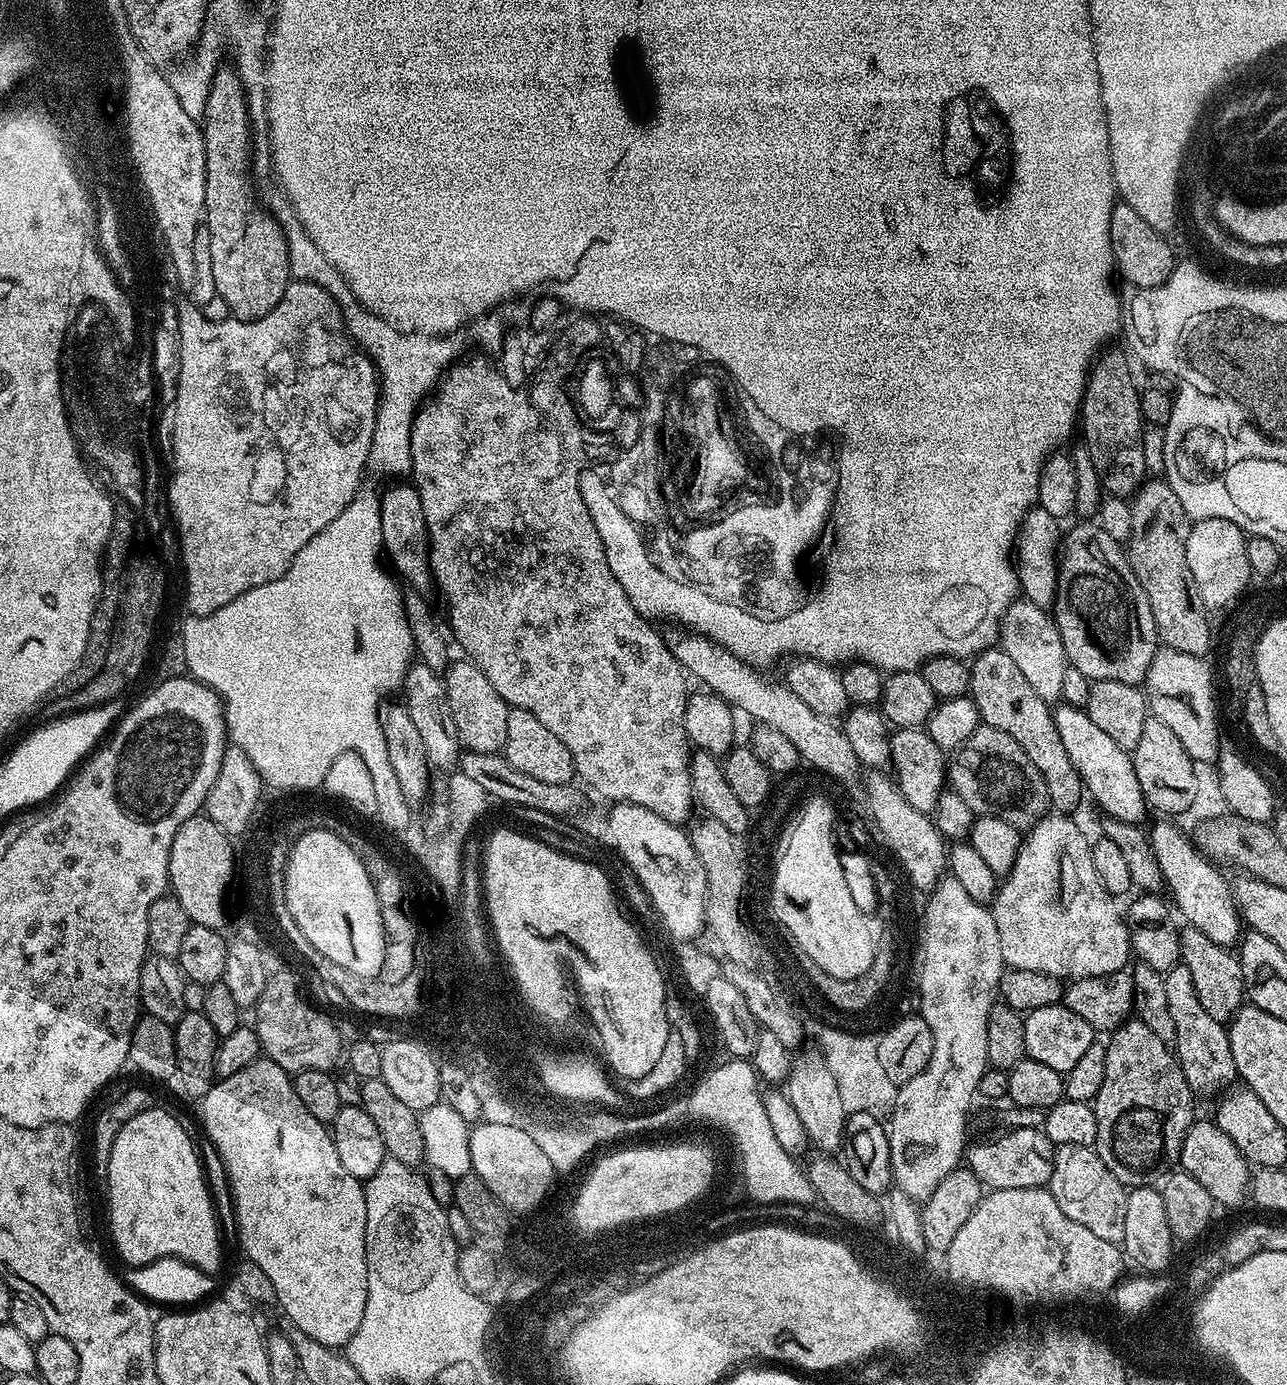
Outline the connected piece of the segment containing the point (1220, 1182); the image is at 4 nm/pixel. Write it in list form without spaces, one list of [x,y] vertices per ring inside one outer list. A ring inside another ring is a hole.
[[[1200,1118],[1193,1123],[1182,1142],[1178,1164],[1183,1171],[1198,1178],[1198,1182],[1202,1182],[1206,1190],[1210,1190],[1217,1205],[1240,1204],[1246,1200],[1246,1193],[1250,1188],[1250,1165],[1238,1146],[1234,1146],[1234,1142],[1230,1142],[1230,1138],[1226,1138],[1224,1131],[1211,1119]]]

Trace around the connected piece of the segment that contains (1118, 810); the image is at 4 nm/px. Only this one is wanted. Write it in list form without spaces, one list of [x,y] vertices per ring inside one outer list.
[[[1064,702],[1055,709],[1054,715],[1058,734],[1062,734],[1062,746],[1066,746],[1066,755],[1074,762],[1087,795],[1096,799],[1107,817],[1140,824],[1146,813],[1146,801],[1142,786],[1138,786],[1138,774],[1134,774],[1129,749],[1118,746],[1118,742],[1113,742],[1099,726],[1094,726],[1083,707],[1076,708]]]

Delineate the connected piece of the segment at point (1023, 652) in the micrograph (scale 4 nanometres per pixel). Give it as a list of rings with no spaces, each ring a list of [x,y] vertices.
[[[1023,598],[1013,600],[1000,619],[999,647],[1010,654],[1010,659],[1018,665],[1018,671],[1026,677],[1026,682],[1038,693],[1038,698],[1049,706],[1055,705],[1062,696],[1062,681],[1069,666],[1066,646],[1062,646],[1062,634],[1047,611],[1034,602]]]

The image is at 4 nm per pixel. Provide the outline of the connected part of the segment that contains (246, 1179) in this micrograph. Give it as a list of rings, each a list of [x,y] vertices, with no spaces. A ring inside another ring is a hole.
[[[258,1058],[250,1066],[238,1070],[238,1074],[217,1079],[209,1092],[203,1096],[201,1104],[204,1104],[200,1108],[201,1114],[204,1115],[204,1132],[212,1139],[212,1144],[216,1147],[221,1162],[224,1163],[228,1184],[232,1187],[232,1200],[236,1203],[236,1228],[240,1231],[240,1244],[245,1252],[243,1255],[252,1260],[270,1278],[277,1294],[276,1304],[288,1315],[289,1325],[292,1328],[302,1330],[302,1334],[322,1342],[333,1350],[347,1345],[349,1338],[356,1333],[362,1322],[362,1314],[368,1301],[365,1185],[350,1174],[346,1174],[346,1169],[338,1158],[338,1150],[334,1150],[331,1131],[321,1120],[314,1118],[314,1114],[310,1114],[306,1106],[302,1106],[302,1098],[298,1098],[293,1077],[269,1058]]]

